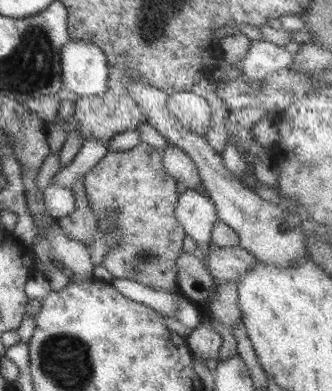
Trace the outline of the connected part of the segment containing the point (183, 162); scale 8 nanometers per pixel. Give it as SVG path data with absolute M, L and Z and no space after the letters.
M168 142L166 148L161 150L163 155L163 166L167 173L188 187L188 190L196 191L197 186L201 184L199 172L193 163L193 159L187 156L178 146Z

